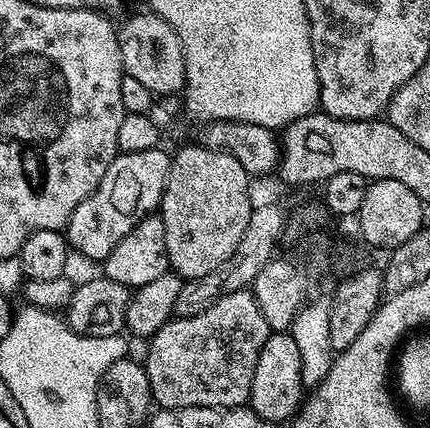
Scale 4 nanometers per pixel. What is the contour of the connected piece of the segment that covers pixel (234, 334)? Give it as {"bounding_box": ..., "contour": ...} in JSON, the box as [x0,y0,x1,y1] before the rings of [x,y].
{"bounding_box":[143,289,270,411],"contour":[[[249,289],[221,296],[209,308],[193,317],[170,319],[148,340],[149,352],[143,358],[153,403],[167,411],[184,407],[228,409],[246,406],[251,385],[255,381],[255,365],[259,365],[259,353],[270,334],[267,317],[263,317],[263,309],[259,309],[259,301],[255,301],[253,292]]]}

